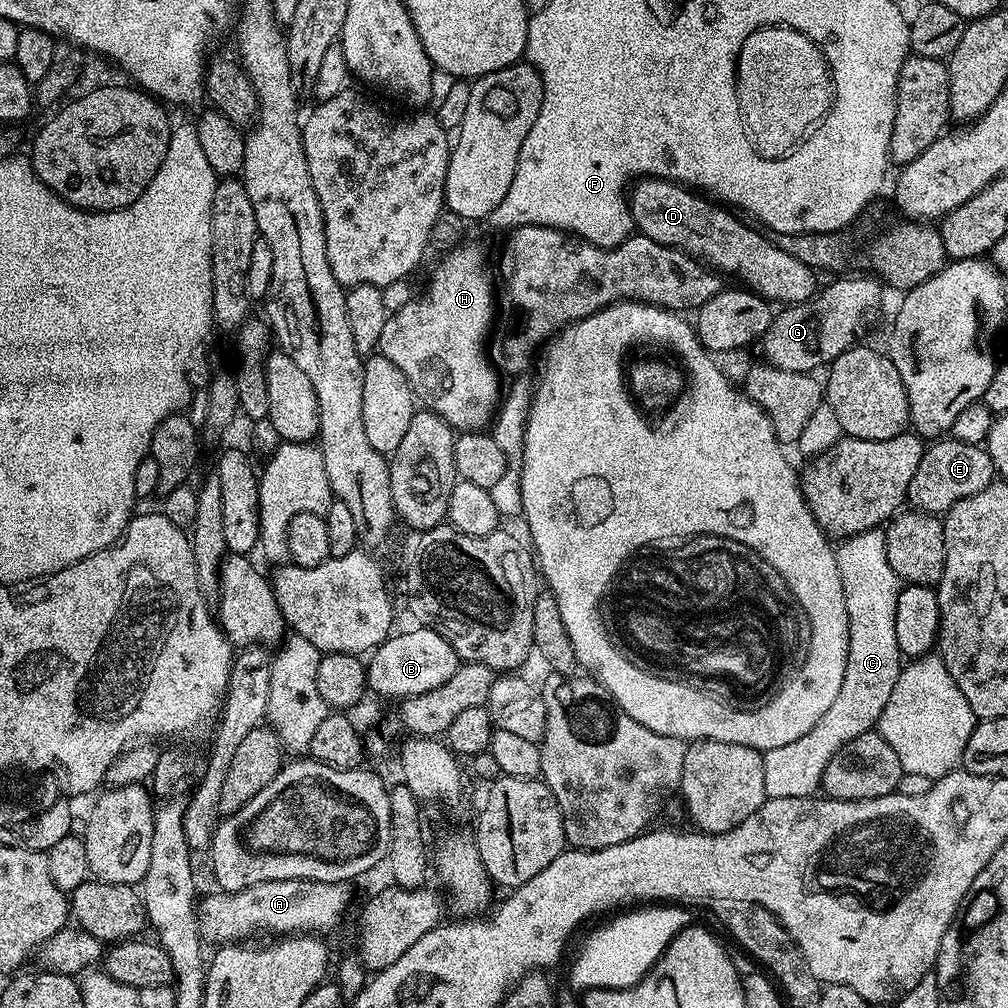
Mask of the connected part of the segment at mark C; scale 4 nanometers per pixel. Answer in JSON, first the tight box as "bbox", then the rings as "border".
{"bbox":[762,528,902,800],"border":[[[871,528],[841,539],[839,544],[835,549],[835,554],[848,615],[848,657],[846,658],[846,674],[842,674],[842,690],[838,698],[830,702],[830,710],[826,710],[826,714],[822,714],[822,718],[818,718],[818,722],[814,722],[814,726],[810,726],[810,730],[802,734],[802,738],[797,738],[795,742],[786,742],[786,746],[774,746],[763,753],[762,775],[766,785],[766,797],[769,800],[816,796],[824,779],[826,766],[830,758],[838,754],[841,745],[858,738],[858,734],[873,731],[879,725],[882,710],[886,710],[886,702],[890,702],[894,682],[898,682],[900,677],[902,653],[898,646],[898,634],[894,630],[894,612],[898,610],[898,594],[902,581],[894,574],[886,558],[884,532],[880,528]]]}

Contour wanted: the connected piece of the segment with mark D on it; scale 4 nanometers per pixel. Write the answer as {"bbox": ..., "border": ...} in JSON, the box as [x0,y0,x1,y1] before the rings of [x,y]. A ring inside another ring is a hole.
{"bbox":[630,178,818,305],"border":[[[655,178],[641,179],[630,192],[630,211],[635,227],[654,242],[687,252],[725,277],[737,276],[741,280],[737,281],[747,291],[763,296],[769,302],[784,300],[780,302],[785,305],[798,304],[817,295],[818,283],[812,269],[749,227],[742,226],[727,207],[707,202],[712,203],[687,187]]]}

